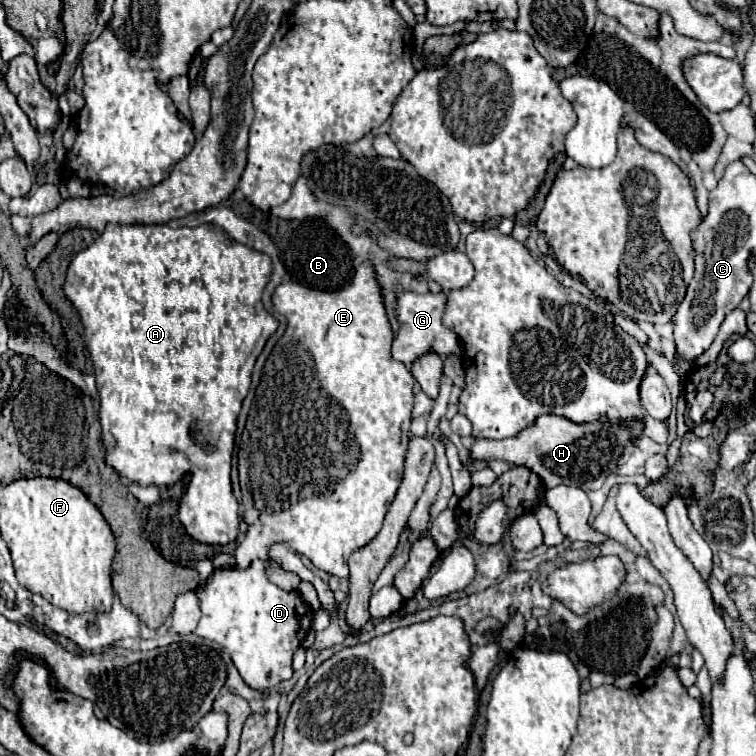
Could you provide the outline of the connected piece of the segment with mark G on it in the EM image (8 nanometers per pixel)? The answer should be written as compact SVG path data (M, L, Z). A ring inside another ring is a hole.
M405 292L399 296L397 318L401 322L401 330L397 332L397 336L393 340L393 350L391 350L395 360L403 362L409 368L417 356L425 356L429 352L437 352L439 356L455 354L457 358L463 358L463 348L461 348L459 336L451 328L445 328L445 324L443 324L445 300L447 300L445 292L439 292L439 294Z

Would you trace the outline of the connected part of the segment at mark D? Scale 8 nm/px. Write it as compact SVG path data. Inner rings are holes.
M253 560L249 568L215 568L215 572L207 578L203 586L199 586L197 598L199 598L199 608L201 608L201 620L195 628L197 636L203 636L207 640L217 642L233 660L235 668L239 670L241 678L245 684L257 692L267 692L271 688L277 688L279 682L291 680L293 668L291 660L295 650L301 646L303 636L301 636L301 618L313 620L313 610L309 604L303 602L301 594L297 590L283 590L277 584L269 582L267 576L269 564L265 560Z

